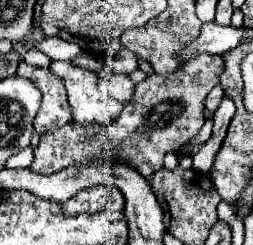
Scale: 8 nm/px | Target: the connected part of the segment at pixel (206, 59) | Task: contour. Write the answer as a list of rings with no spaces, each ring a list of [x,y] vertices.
[[[204,54],[204,56],[198,56],[198,58],[190,60],[180,72],[166,74],[166,76],[158,76],[158,74],[148,76],[144,82],[136,84],[132,100],[126,102],[122,114],[108,128],[100,128],[100,126],[94,126],[94,124],[70,122],[70,124],[58,128],[56,132],[48,132],[48,136],[42,136],[40,144],[36,148],[36,156],[34,156],[34,162],[32,162],[30,170],[36,172],[36,174],[54,174],[54,172],[64,170],[72,164],[84,164],[86,166],[92,160],[98,160],[98,158],[106,160],[110,156],[110,160],[134,166],[144,178],[150,178],[154,172],[164,168],[166,152],[176,152],[180,146],[184,146],[188,140],[192,140],[198,134],[198,130],[202,128],[202,124],[206,120],[204,114],[202,114],[204,100],[206,100],[208,92],[218,84],[222,70],[224,70],[222,56]]]

